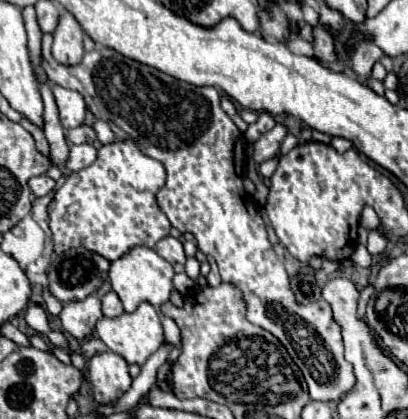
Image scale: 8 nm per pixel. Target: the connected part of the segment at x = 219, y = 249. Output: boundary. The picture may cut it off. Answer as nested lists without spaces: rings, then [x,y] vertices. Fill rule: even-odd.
[[[45,33],[41,45],[41,67],[47,75],[47,81],[53,85],[61,85],[67,89],[73,89],[83,95],[87,109],[101,121],[109,123],[111,131],[115,133],[115,139],[131,139],[135,145],[149,157],[163,163],[167,171],[167,183],[157,193],[159,207],[163,207],[163,213],[171,221],[175,229],[181,233],[193,233],[199,251],[205,255],[211,255],[217,263],[219,275],[223,283],[233,283],[243,291],[243,301],[247,307],[247,319],[273,333],[287,353],[293,357],[297,367],[301,369],[309,395],[313,401],[333,401],[337,403],[347,391],[355,385],[355,373],[353,365],[345,361],[343,357],[343,339],[341,339],[341,327],[333,319],[331,305],[327,301],[317,301],[315,305],[297,305],[297,299],[293,297],[289,275],[283,267],[283,263],[277,259],[273,245],[267,239],[267,229],[263,223],[263,217],[257,213],[255,205],[247,203],[245,189],[243,189],[243,177],[237,171],[239,163],[243,163],[245,155],[245,137],[239,133],[231,117],[221,109],[219,105],[219,91],[215,87],[195,87],[185,81],[177,81],[171,75],[143,65],[139,61],[133,61],[129,57],[123,57],[121,53],[99,47],[95,51],[89,51],[87,57],[79,65],[59,65],[51,52],[52,34]]]

